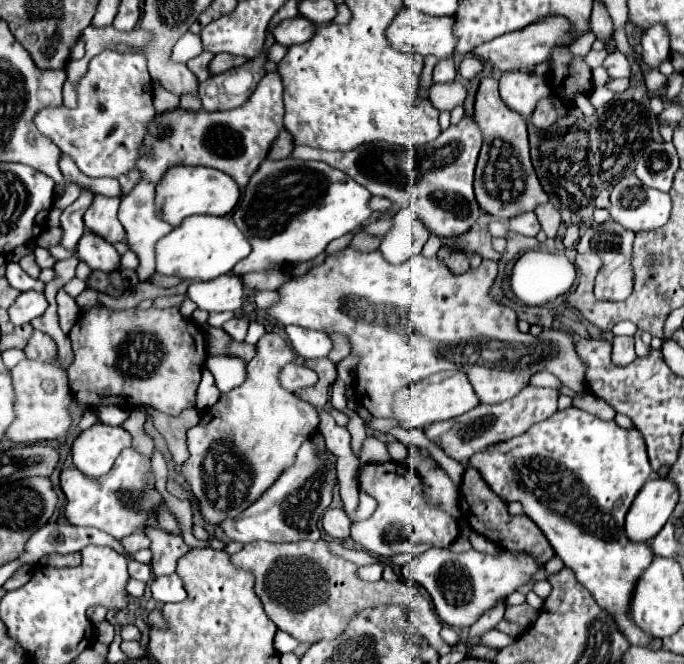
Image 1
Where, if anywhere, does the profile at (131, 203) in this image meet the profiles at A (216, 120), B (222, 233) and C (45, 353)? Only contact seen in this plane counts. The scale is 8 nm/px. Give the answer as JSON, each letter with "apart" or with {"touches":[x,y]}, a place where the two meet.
{"A":{"touches":[148,181]},"B":{"touches":[155,249]},"C":"apart"}

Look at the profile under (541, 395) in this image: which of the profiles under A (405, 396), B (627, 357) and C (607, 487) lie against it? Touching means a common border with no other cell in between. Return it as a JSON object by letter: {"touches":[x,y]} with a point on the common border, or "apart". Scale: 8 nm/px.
{"A":{"touches":[452,417]},"B":"apart","C":{"touches":[510,438]}}

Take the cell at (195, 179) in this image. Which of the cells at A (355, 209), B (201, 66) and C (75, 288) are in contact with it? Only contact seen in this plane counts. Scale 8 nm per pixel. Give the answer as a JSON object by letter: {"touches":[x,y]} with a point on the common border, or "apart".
{"A":{"touches":[237,203]},"B":"apart","C":"apart"}

